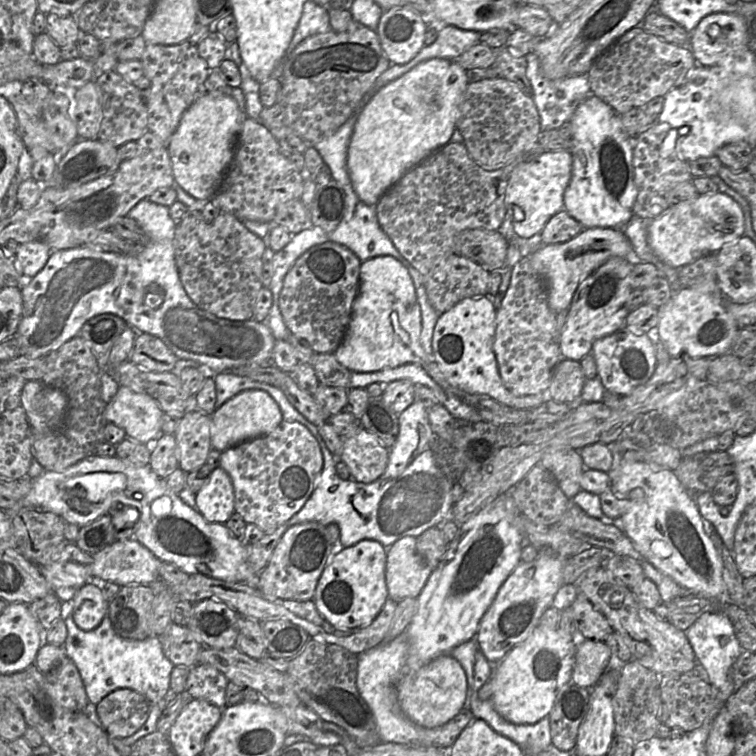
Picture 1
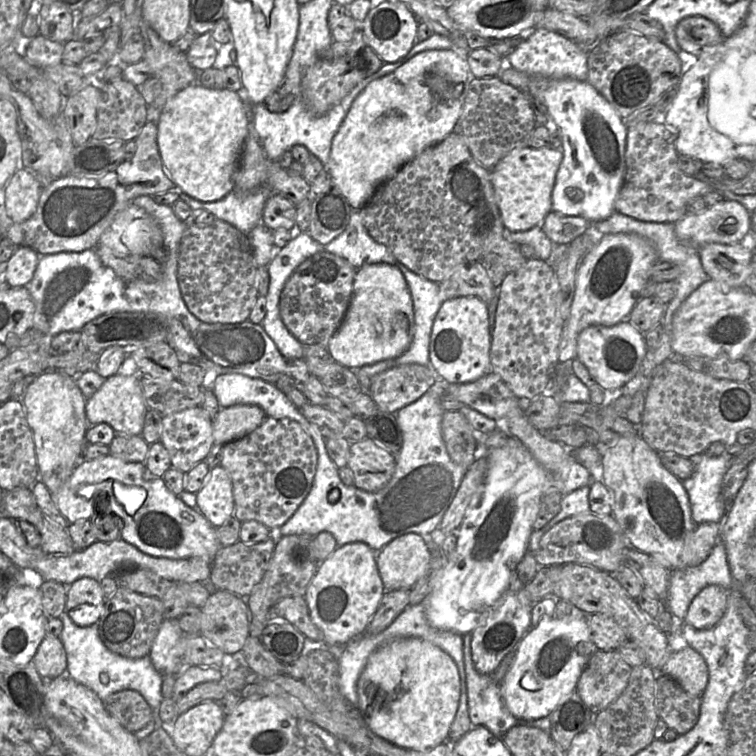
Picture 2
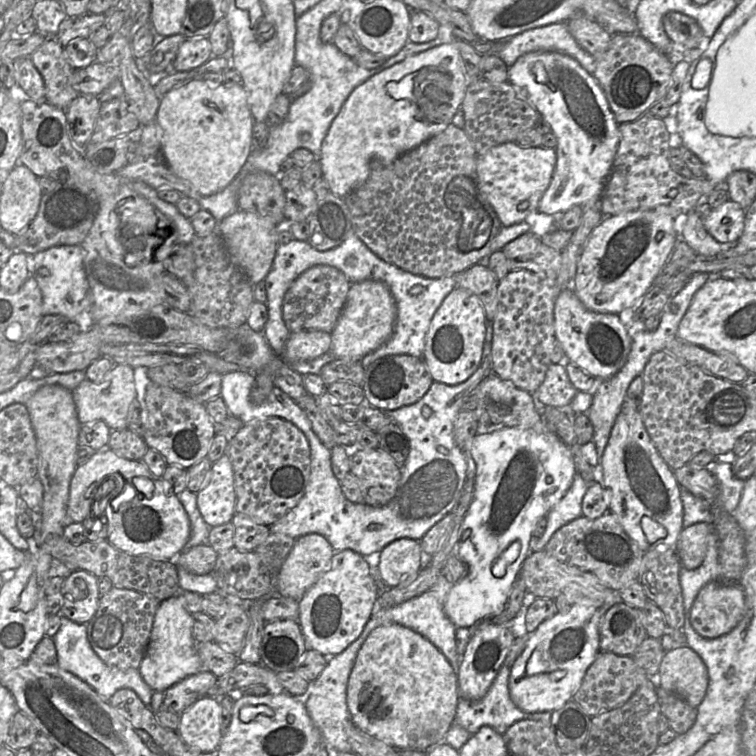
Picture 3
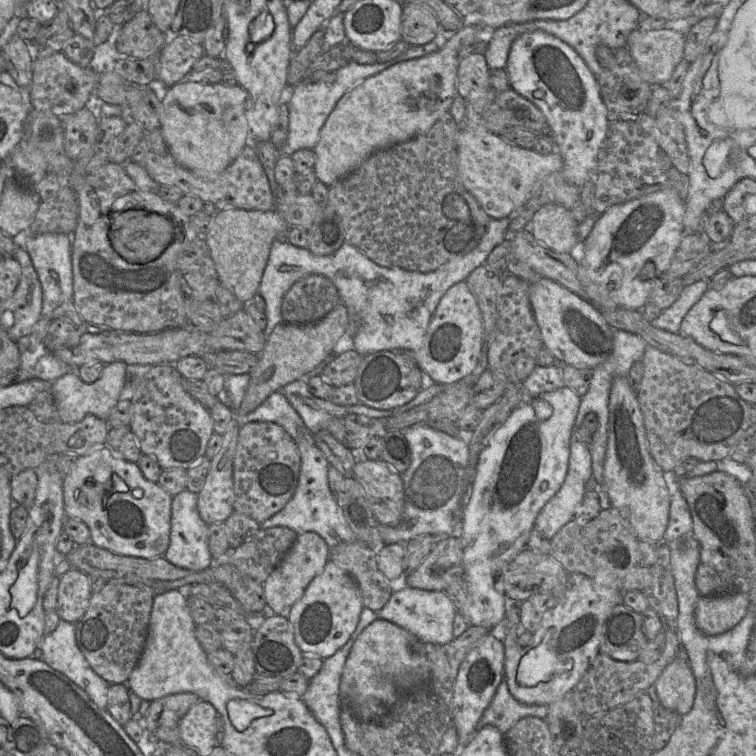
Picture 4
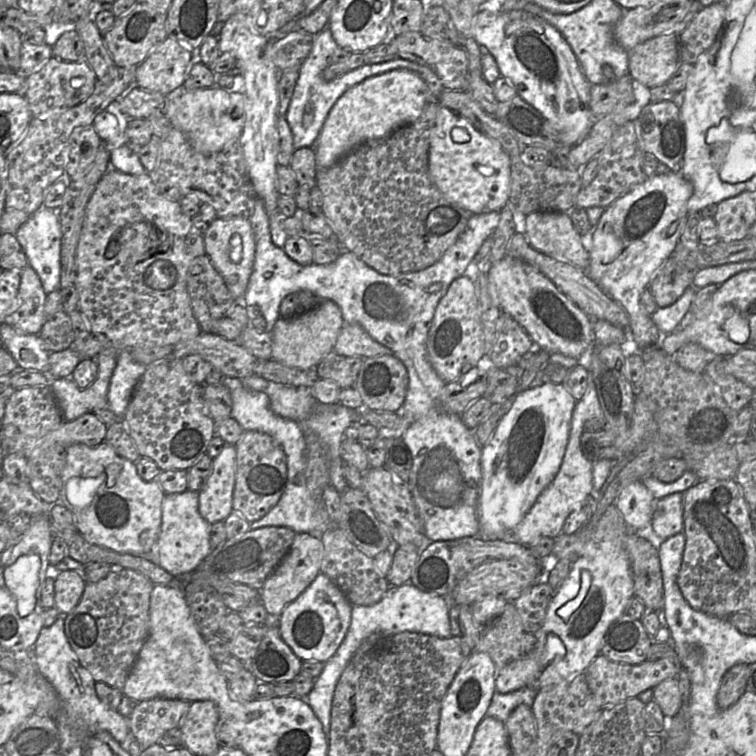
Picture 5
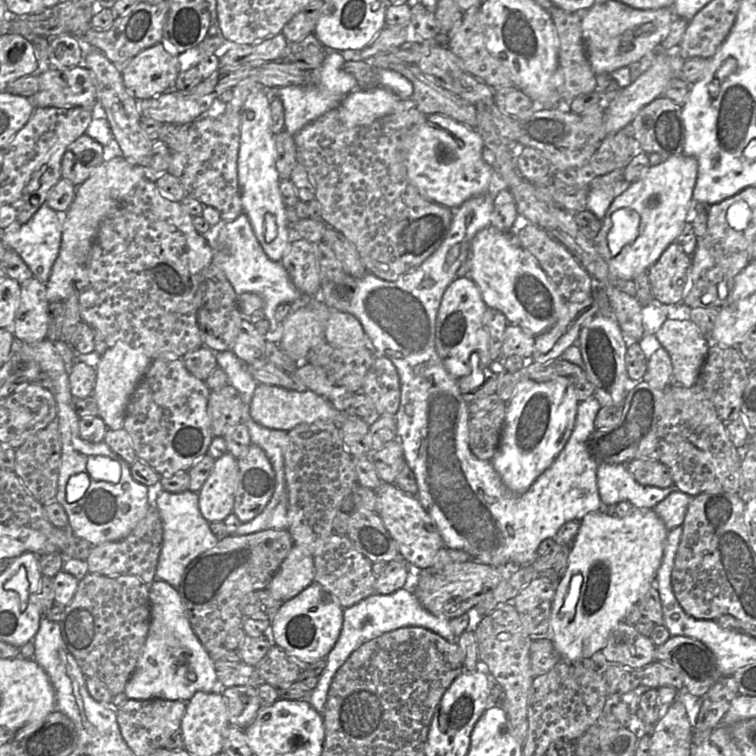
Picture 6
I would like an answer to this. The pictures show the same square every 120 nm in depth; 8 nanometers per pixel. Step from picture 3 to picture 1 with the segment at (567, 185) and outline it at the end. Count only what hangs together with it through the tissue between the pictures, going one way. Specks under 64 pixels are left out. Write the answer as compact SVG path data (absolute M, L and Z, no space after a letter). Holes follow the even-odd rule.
M590 94L575 109L572 124L573 158L571 179L564 192L563 210L577 220L583 228L622 228L635 215L632 211L637 198L633 175L633 142L623 130L619 115L604 101Z

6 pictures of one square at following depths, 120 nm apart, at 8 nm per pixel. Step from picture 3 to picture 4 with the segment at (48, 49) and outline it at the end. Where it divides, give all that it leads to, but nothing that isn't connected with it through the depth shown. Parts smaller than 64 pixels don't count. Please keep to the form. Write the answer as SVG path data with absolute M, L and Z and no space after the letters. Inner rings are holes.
M62 51L54 52L45 57L36 57L33 61L32 83L28 89L32 108L52 113L55 116L68 116L83 107L90 107L90 99L94 95L98 83L98 76L91 67L82 67L70 61Z

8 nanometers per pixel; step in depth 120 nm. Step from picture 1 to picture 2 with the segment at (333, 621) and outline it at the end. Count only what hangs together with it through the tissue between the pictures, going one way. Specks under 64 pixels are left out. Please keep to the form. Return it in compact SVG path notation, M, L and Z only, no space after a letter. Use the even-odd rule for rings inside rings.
M353 542L338 546L325 561L320 563L317 572L311 580L304 598L307 602L312 622L321 631L324 642L329 646L345 646L350 641L360 637L366 631L376 613L385 593L377 567L378 552L363 542Z

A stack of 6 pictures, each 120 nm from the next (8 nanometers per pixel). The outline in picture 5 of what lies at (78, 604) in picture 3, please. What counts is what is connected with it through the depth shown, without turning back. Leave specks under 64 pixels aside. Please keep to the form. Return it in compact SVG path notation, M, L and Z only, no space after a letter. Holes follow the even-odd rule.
M80 571L58 572L54 582L55 608L62 615L70 613L79 603L86 581Z

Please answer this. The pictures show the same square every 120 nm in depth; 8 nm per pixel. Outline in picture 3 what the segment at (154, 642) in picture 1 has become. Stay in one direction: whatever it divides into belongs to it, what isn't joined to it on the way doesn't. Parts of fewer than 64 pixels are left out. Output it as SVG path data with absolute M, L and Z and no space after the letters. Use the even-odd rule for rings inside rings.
M62 616L61 627L52 639L57 652L56 664L91 686L104 701L108 702L118 689L128 688L133 690L146 706L150 706L154 691L143 680L139 669L120 670L104 663L89 643L87 624L78 624L66 616Z

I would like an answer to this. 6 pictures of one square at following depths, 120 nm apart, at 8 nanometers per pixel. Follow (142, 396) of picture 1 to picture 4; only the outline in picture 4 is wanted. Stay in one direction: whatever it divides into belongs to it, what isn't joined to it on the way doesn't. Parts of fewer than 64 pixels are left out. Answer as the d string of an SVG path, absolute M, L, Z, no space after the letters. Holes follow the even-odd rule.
M115 361L104 365L100 377L93 383L83 382L76 370L71 370L51 383L50 393L54 399L57 417L65 423L76 423L88 415L107 422L108 415L118 403L127 382L127 364Z

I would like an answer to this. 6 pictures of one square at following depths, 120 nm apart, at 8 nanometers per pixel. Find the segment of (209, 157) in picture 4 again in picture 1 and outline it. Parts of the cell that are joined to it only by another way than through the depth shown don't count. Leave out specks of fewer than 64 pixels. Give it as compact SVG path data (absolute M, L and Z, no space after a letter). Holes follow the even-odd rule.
M206 92L198 98L184 112L167 142L175 183L196 199L211 200L233 161L245 118L245 113L231 95Z

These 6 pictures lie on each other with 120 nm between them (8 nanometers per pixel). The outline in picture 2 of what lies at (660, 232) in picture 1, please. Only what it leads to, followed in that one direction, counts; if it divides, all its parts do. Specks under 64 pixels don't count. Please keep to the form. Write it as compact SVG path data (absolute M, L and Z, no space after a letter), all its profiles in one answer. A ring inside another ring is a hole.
M723 199L697 214L686 214L674 223L679 240L695 247L707 243L733 244L746 239L751 231L751 213L739 202Z

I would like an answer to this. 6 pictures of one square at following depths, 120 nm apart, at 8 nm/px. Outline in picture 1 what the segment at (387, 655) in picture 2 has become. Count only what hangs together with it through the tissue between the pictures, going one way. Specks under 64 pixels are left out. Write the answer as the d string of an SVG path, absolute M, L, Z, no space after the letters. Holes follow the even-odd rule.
M443 654L415 671L406 669L399 681L397 697L401 711L413 723L440 727L453 719L464 707L467 677L464 669L450 654Z

